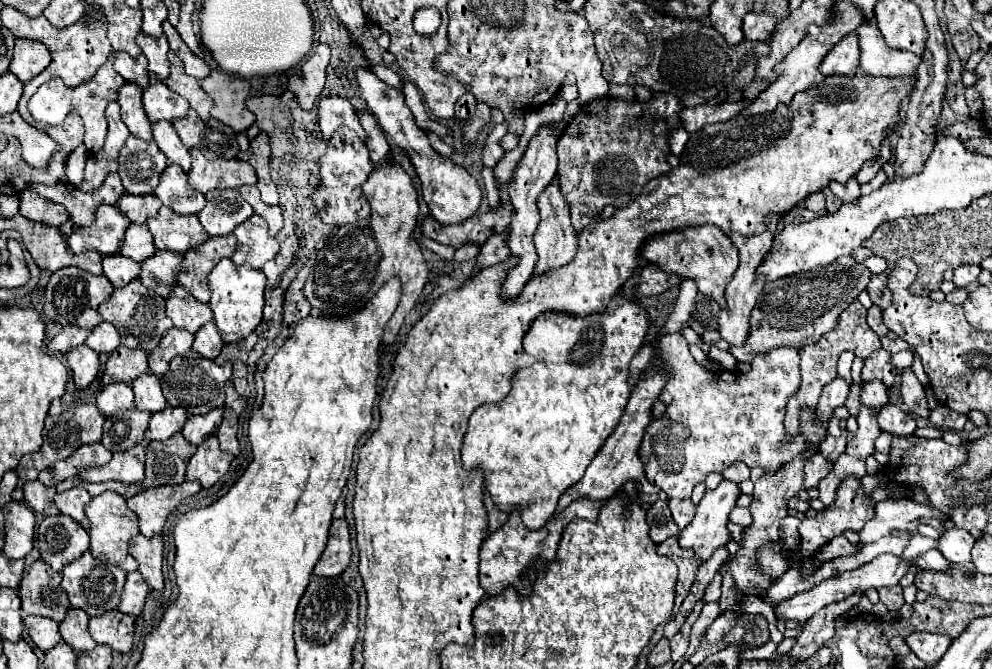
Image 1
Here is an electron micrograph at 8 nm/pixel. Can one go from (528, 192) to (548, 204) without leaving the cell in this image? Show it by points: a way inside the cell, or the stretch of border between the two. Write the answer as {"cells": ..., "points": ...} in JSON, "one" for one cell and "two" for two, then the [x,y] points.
{"cells":"two","points":[[534,274],[534,268],[538,261],[534,236],[540,223],[537,201],[539,195],[551,183],[552,178],[558,174]]}

